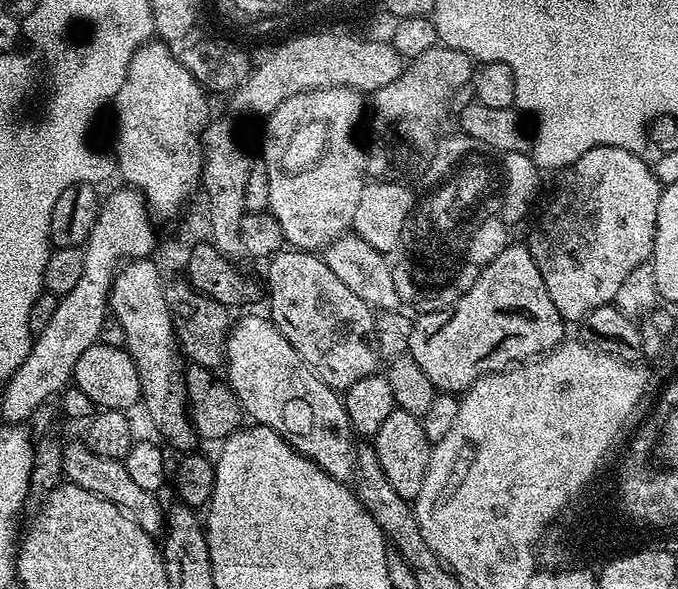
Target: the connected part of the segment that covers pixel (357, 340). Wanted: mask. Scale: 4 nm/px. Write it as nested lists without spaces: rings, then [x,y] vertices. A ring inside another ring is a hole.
[[[281,250],[275,252],[267,264],[266,296],[268,292],[269,310],[267,311],[270,313],[270,319],[278,326],[278,330],[282,330],[286,342],[290,342],[294,350],[298,350],[298,354],[316,373],[317,378],[329,384],[331,388],[343,390],[354,386],[358,378],[373,375],[377,371],[376,360],[378,361],[376,331],[374,330],[376,317],[373,309],[369,308],[366,302],[362,302],[362,298],[358,298],[358,294],[353,294],[338,279],[338,274],[330,270],[323,255],[303,250]]]

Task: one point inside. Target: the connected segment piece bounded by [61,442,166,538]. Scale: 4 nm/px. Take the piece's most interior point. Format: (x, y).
(107, 478)

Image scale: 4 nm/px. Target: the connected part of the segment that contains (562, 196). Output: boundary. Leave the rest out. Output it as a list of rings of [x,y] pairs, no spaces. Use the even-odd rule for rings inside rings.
[[[594,146],[594,150],[586,150],[578,162],[563,169],[559,176],[560,181],[548,205],[541,210],[536,225],[529,230],[526,243],[554,306],[558,306],[558,314],[565,321],[580,322],[590,310],[615,301],[618,286],[622,286],[623,279],[634,266],[651,261],[662,185],[649,161],[647,164],[640,154],[622,150],[620,146]]]

